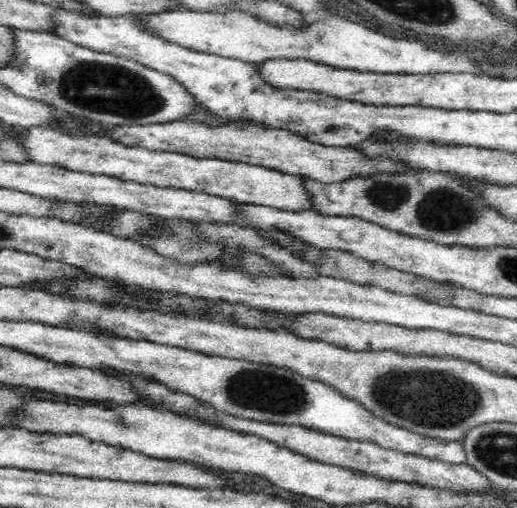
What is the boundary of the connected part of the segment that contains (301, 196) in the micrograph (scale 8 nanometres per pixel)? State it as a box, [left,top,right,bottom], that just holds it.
[24,127,312,212]

